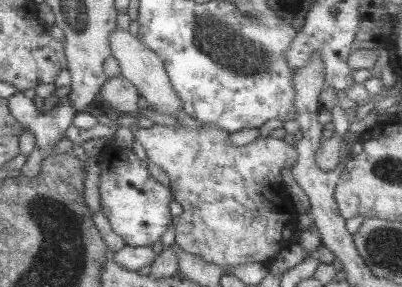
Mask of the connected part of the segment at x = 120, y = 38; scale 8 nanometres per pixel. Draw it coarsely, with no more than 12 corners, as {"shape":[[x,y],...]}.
{"shape":[[128,29],[110,34],[121,74],[153,109],[184,110],[165,61]]}

